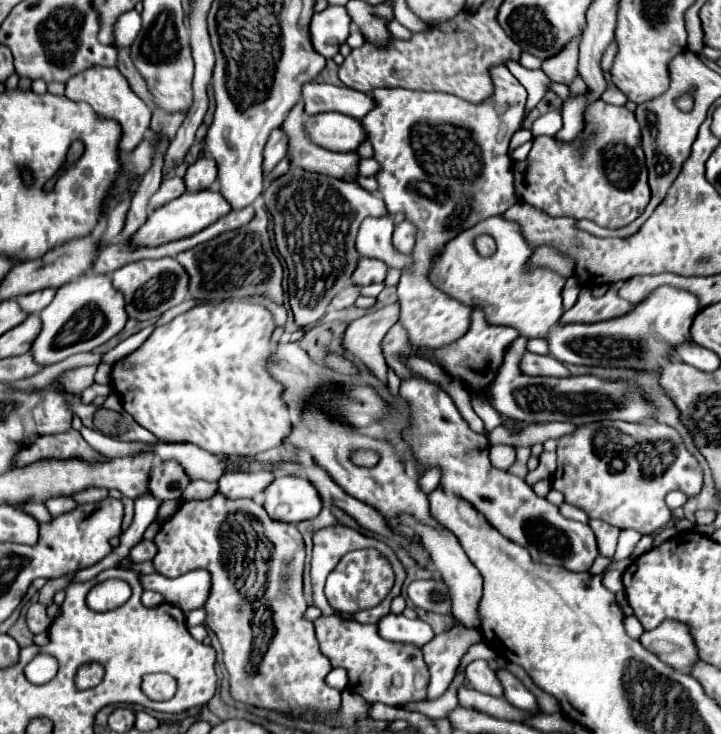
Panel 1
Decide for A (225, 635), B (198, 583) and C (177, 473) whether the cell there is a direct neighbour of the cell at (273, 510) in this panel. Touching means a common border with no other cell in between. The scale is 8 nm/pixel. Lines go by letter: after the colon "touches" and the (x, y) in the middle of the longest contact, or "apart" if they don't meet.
A: touches (272, 517)
B: apart
C: apart

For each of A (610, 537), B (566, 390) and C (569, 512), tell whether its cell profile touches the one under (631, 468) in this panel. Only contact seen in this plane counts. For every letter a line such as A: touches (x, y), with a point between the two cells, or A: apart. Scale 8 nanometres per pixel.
A: touches (607, 523)
B: touches (614, 419)
C: touches (580, 508)

